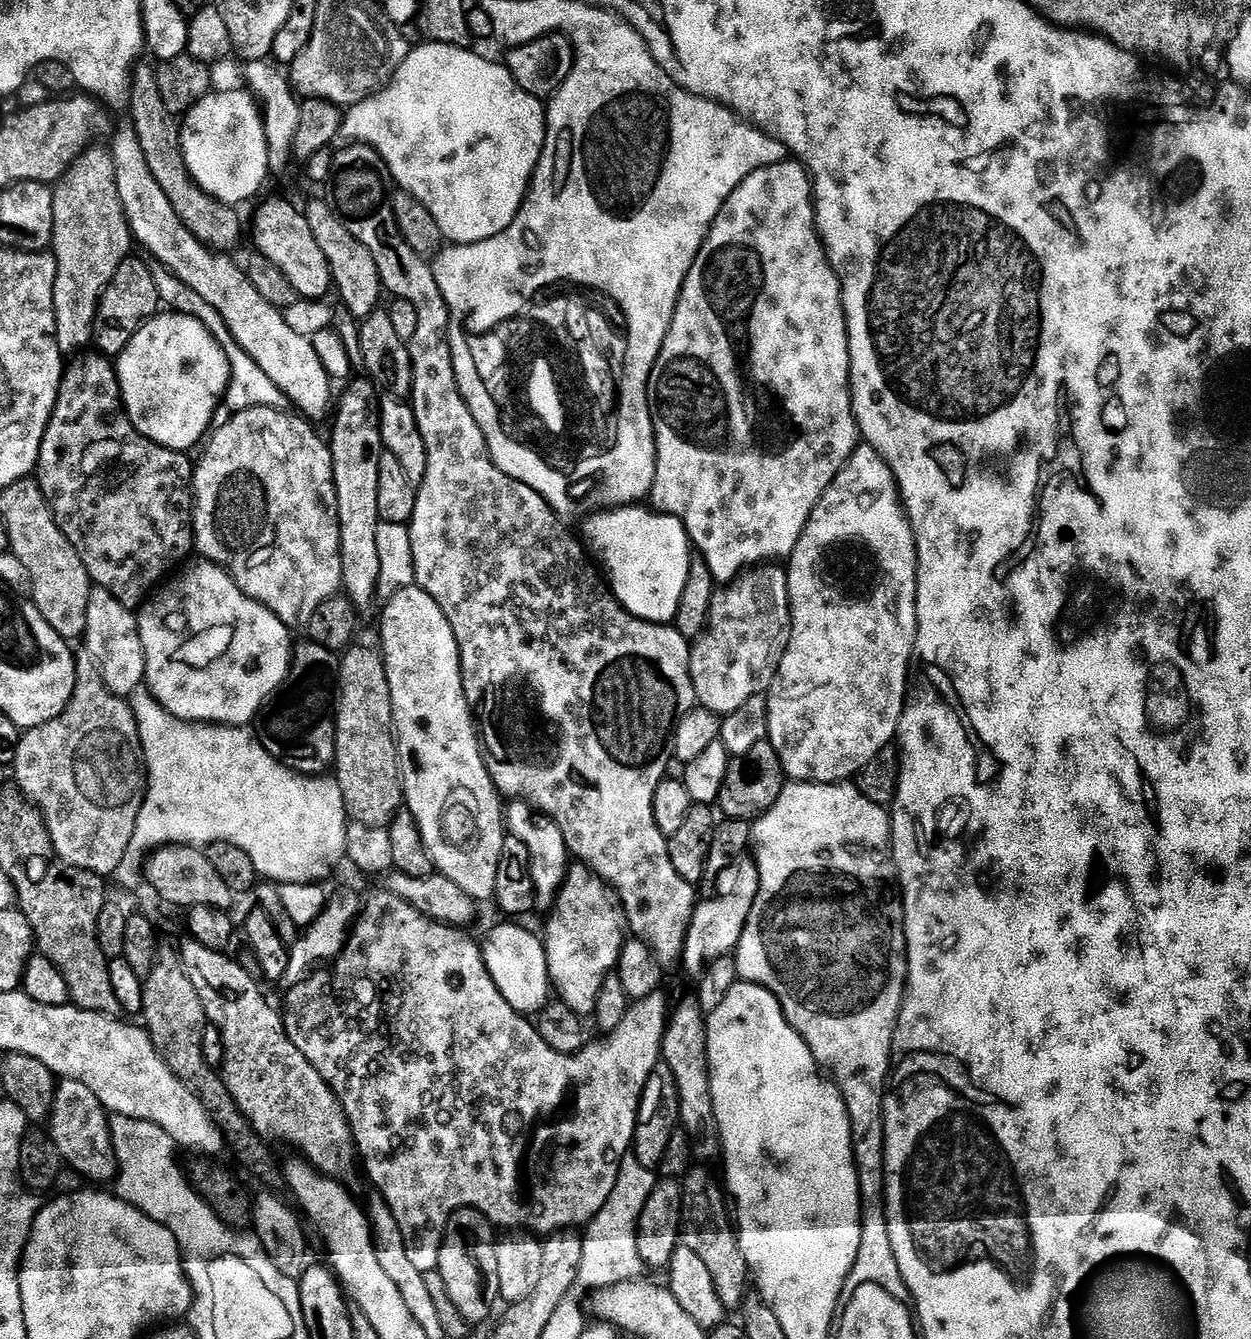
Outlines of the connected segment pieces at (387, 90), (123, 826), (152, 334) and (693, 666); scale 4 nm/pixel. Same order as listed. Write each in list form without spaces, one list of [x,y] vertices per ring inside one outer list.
[[[420,42],[417,45],[409,56],[407,53],[401,59],[392,79],[380,91],[375,92],[373,96],[368,96],[362,102],[351,105],[344,112],[340,136],[343,139],[346,138],[345,141],[348,144],[365,144],[373,148],[386,162],[389,177],[403,191],[414,194],[414,198],[418,198],[418,202],[422,202],[422,206],[426,206],[426,210],[434,214],[434,222],[438,222],[438,230],[442,230],[445,241],[452,244],[473,244],[482,242],[486,238],[494,238],[494,234],[506,230],[506,226],[514,222],[518,210],[524,205],[524,198],[528,194],[528,185],[532,183],[532,176],[536,173],[536,167],[544,149],[544,139],[548,133],[548,113],[545,101],[540,100],[537,96],[526,94],[526,90],[522,90],[518,82],[514,82],[510,70],[503,63],[495,64],[494,61],[472,52],[471,47],[459,48],[453,44],[431,42]]]
[[[87,650],[77,651],[75,657],[76,685],[74,686],[74,694],[70,698],[66,710],[62,710],[62,714],[58,718],[54,718],[37,728],[29,728],[21,735],[14,765],[14,784],[23,792],[25,800],[36,805],[36,809],[43,814],[55,859],[60,864],[69,864],[75,868],[92,872],[96,876],[108,878],[118,870],[122,857],[126,854],[126,846],[130,846],[130,838],[134,838],[134,826],[138,826],[138,814],[142,814],[142,802],[145,794],[148,793],[148,767],[144,761],[142,738],[138,734],[138,722],[132,713],[131,703],[125,697],[116,696],[108,689],[102,678],[102,670],[98,666],[98,662]]]
[[[179,310],[161,311],[133,334],[115,365],[122,407],[143,436],[187,453],[209,435],[216,407],[228,390],[231,367],[222,346],[198,318]]]
[[[757,566],[745,571],[712,597],[708,626],[701,636],[691,641],[690,678],[694,682],[696,703],[706,711],[723,718],[734,710],[746,706],[750,698],[764,696],[778,674],[778,666],[786,654],[786,646],[792,633],[792,611],[788,573],[780,566]]]

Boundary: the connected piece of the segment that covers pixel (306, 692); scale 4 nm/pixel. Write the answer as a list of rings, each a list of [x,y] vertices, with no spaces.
[[[301,639],[292,650],[292,664],[284,679],[278,695],[271,701],[273,712],[265,711],[256,717],[254,731],[262,746],[274,758],[284,761],[289,768],[295,768],[304,776],[318,776],[331,769],[336,763],[336,703],[340,693],[341,657],[337,653],[318,646],[312,640]]]

